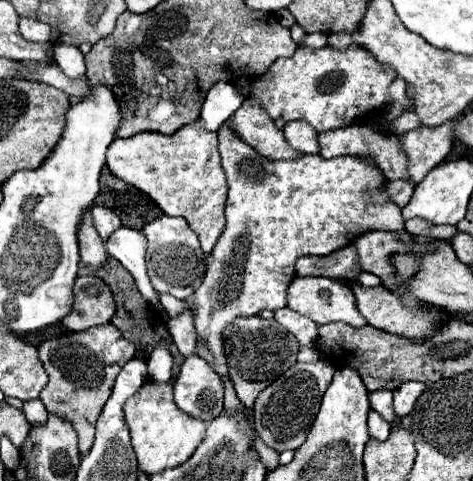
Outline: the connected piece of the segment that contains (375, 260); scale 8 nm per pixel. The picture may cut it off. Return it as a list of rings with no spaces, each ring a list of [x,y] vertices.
[[[371,230],[367,234],[361,234],[355,240],[355,246],[359,250],[359,264],[365,272],[377,274],[383,278],[385,286],[391,286],[393,282],[393,268],[389,266],[387,258],[395,252],[413,252],[405,248],[403,242],[397,240],[401,236],[405,242],[411,242],[411,234],[407,232],[381,232],[381,230]]]

